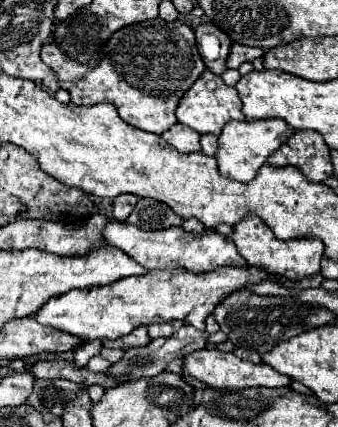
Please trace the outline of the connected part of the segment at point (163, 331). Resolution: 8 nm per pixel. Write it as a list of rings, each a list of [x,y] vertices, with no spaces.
[[[167,321],[167,323],[155,323],[155,325],[149,325],[147,331],[149,331],[149,337],[151,339],[157,339],[157,337],[171,337],[183,323],[181,321]]]

